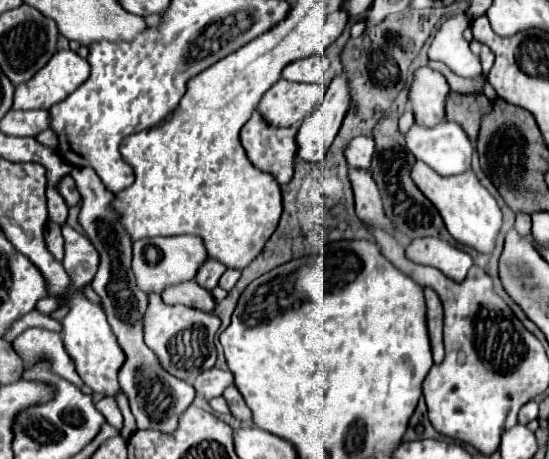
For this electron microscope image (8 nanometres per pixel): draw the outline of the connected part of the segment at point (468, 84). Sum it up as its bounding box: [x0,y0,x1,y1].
[428,61,484,93]

